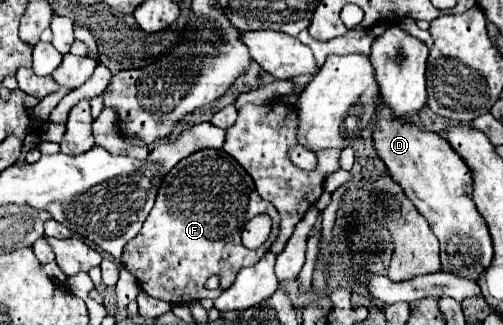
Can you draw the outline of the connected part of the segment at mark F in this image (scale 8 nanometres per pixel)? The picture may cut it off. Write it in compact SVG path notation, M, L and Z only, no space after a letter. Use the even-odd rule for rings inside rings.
M203 148L203 150L197 150L191 156L183 158L163 178L155 206L149 212L149 218L145 220L137 238L133 238L133 242L129 242L129 246L125 246L121 262L139 280L141 290L153 298L159 298L163 302L177 304L177 306L189 304L195 300L203 300L203 298L213 300L233 284L233 280L241 268L257 264L259 258L263 258L269 252L277 234L279 234L279 212L257 194L251 176L237 164L235 158L231 158L223 150ZM257 214L271 216L273 230L271 230L269 240L263 246L259 246L257 250L247 250L241 244L241 230L243 230L245 222L249 222ZM209 276L219 276L221 284L217 290L205 288L205 282Z

